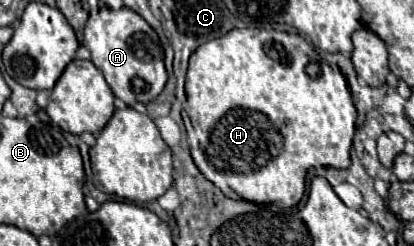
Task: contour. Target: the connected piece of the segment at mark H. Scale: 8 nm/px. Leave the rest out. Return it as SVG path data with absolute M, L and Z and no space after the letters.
M249 27L249 29L233 29L205 45L199 45L197 51L189 59L185 93L187 99L183 106L182 119L187 139L189 139L189 147L191 147L191 157L193 157L195 165L199 167L199 171L231 199L245 199L245 201L253 201L253 203L281 201L291 207L301 201L301 197L305 193L305 173L311 167L329 165L335 169L347 169L351 165L349 149L351 149L353 133L356 131L357 111L353 105L353 97L347 87L347 81L339 71L333 71L331 65L325 59L321 59L319 53L299 35L291 35L291 33L283 33L283 31L275 31L275 29L267 31L267 29Z

